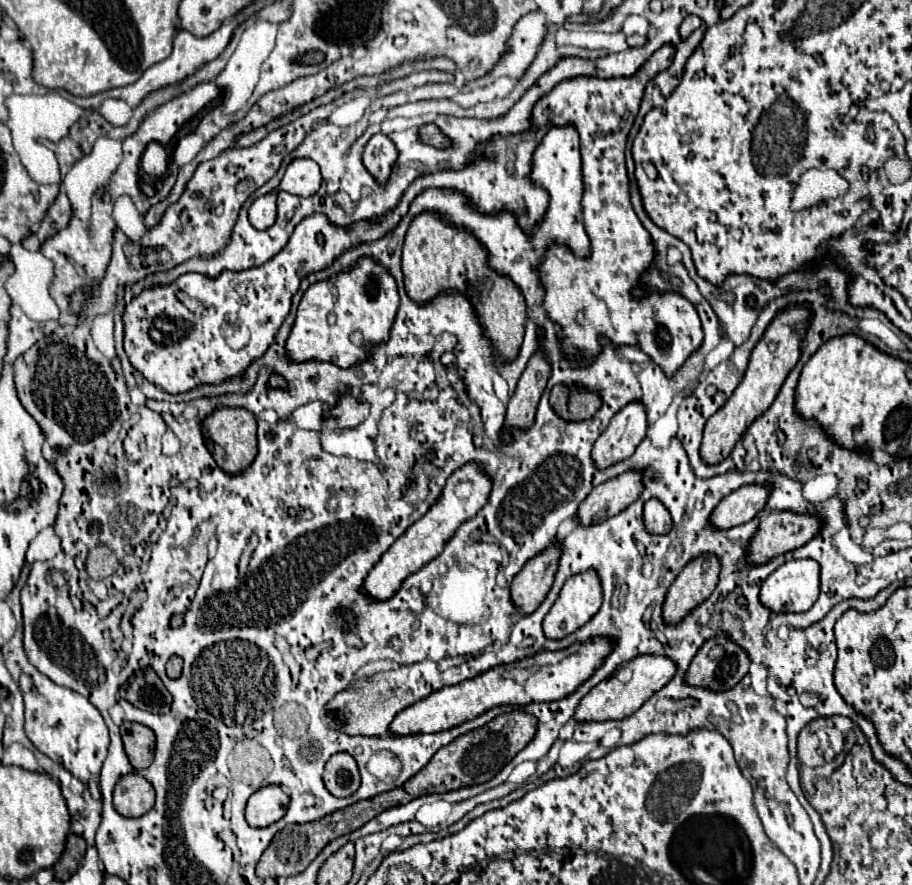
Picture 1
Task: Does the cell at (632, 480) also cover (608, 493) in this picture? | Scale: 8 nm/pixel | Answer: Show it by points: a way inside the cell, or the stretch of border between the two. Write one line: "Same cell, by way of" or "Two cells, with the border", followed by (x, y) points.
Same cell, by way of (620, 491)

